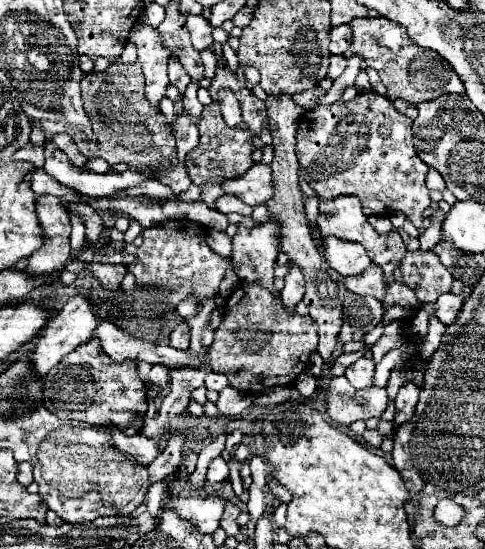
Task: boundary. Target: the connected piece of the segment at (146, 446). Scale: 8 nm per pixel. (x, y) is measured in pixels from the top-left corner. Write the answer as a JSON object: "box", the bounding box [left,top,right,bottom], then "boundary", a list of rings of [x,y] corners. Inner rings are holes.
{"box":[107,426,159,466],"boundary":[[[107,426],[111,430],[111,436],[117,444],[117,448],[121,448],[121,452],[133,456],[133,460],[137,460],[137,464],[141,466],[149,466],[157,454],[159,454],[159,444],[153,440],[153,438],[147,438],[147,436],[125,436],[123,432],[119,432],[115,426]]]}

